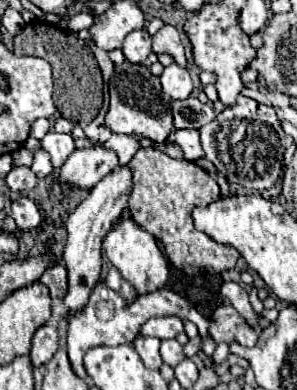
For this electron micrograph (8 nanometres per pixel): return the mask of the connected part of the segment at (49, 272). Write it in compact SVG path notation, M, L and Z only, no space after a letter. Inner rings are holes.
M54 264L54 266L46 268L40 282L44 286L48 286L52 296L64 298L64 294L66 294L66 268L64 268L64 264Z

